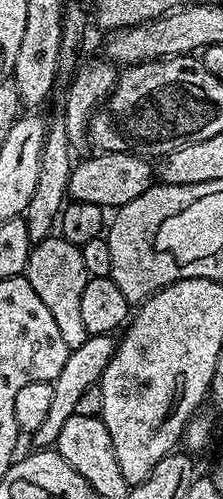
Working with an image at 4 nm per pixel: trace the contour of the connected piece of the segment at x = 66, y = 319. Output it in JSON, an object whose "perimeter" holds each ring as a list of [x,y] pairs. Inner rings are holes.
{"perimeter":[[[51,234],[45,240],[36,241],[23,274],[31,282],[35,294],[39,294],[39,299],[46,304],[51,318],[55,318],[55,327],[59,329],[63,342],[67,342],[71,350],[83,346],[89,337],[87,326],[83,326],[83,286],[87,286],[90,274],[87,266],[83,266],[80,247],[67,242],[59,234]]]}

